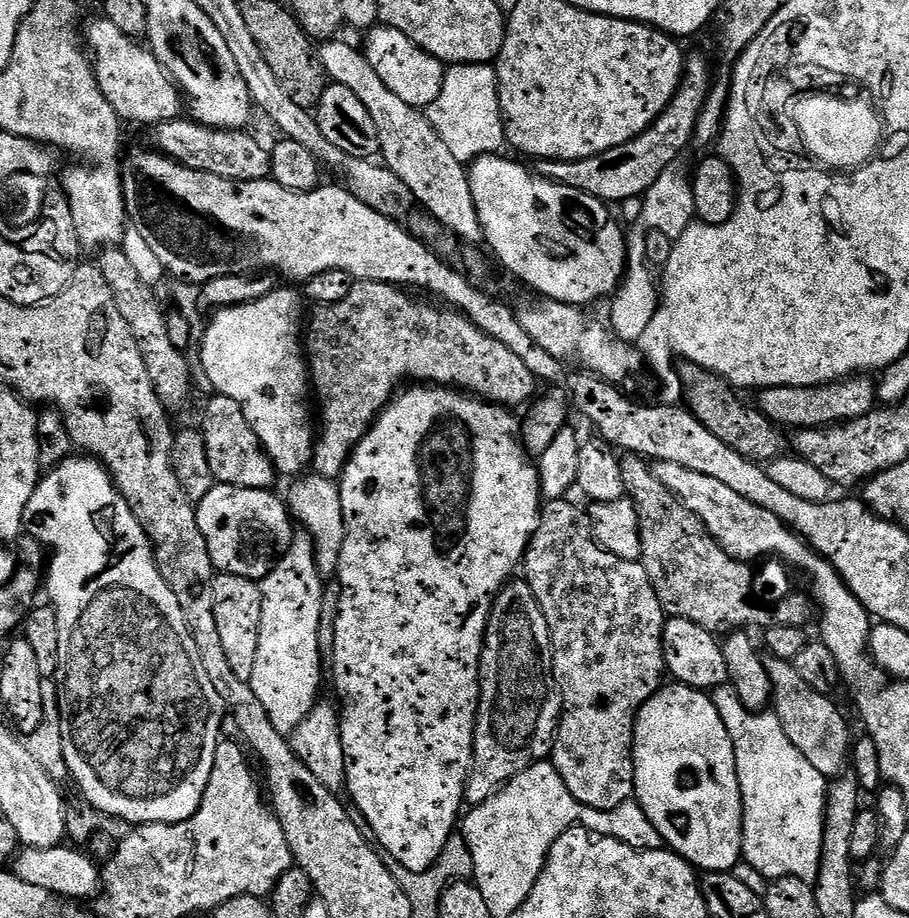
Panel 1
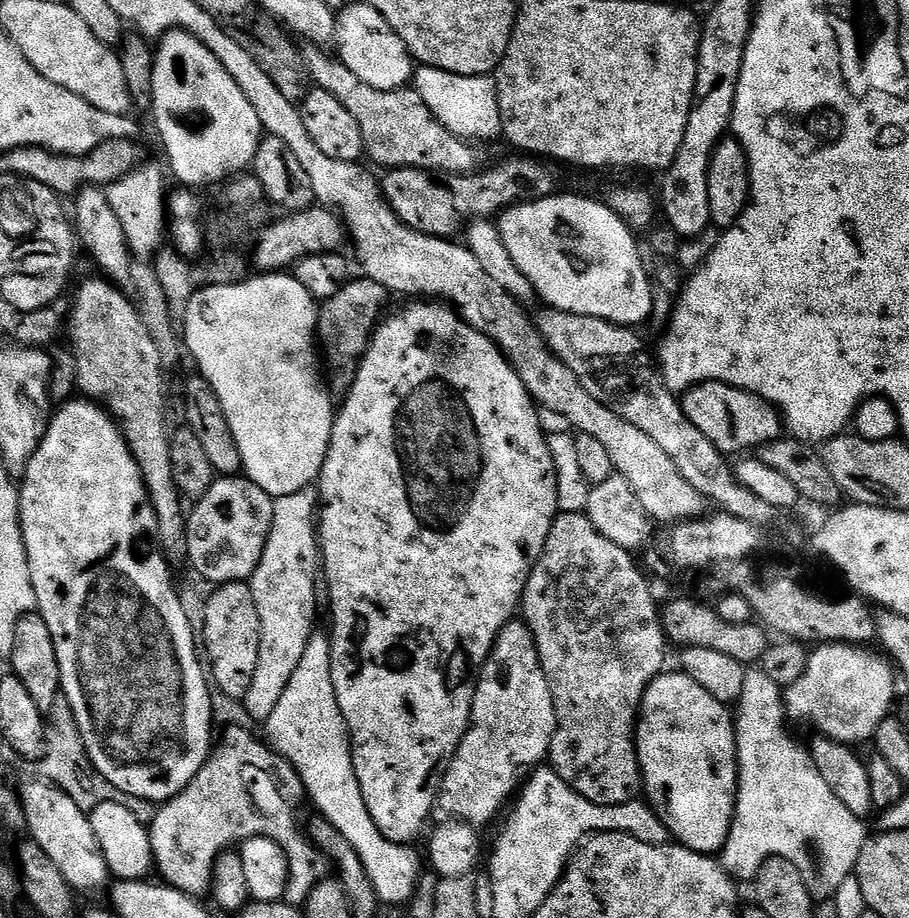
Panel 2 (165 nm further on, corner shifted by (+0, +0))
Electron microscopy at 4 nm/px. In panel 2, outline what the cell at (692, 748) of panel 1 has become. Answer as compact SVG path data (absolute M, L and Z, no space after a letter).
M665 671L653 680L640 704L636 722L636 756L640 760L643 795L660 815L660 821L668 827L669 837L695 852L719 853L728 841L732 818L736 814L736 726L729 705L706 694L706 690L683 671Z

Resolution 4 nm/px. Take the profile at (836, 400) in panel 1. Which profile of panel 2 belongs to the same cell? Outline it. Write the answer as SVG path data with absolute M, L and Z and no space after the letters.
M707 380L695 384L683 393L682 403L686 417L728 458L751 453L751 448L759 450L771 440L781 439L786 428L781 413L768 400L726 382Z

